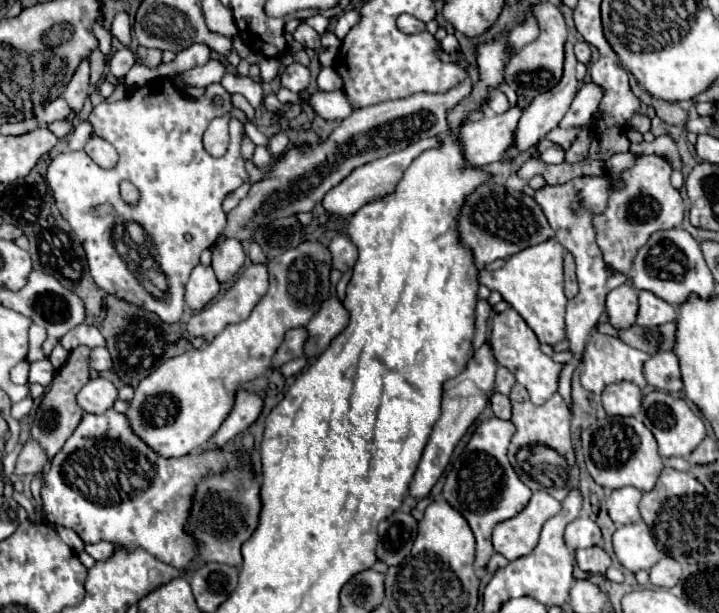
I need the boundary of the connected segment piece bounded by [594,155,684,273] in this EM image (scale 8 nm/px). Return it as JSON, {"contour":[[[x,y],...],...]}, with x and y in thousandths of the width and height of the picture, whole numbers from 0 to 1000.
{"contour":[[[893,253],[885,259],[885,269],[865,285],[871,295],[868,308],[851,312],[846,338],[837,351],[826,354],[829,393],[840,413],[840,426],[846,436],[862,445],[876,445],[879,426],[890,403],[898,400],[901,387],[910,377],[937,374],[949,364],[951,354],[951,328],[949,318],[932,299],[935,272],[918,253]]]}

